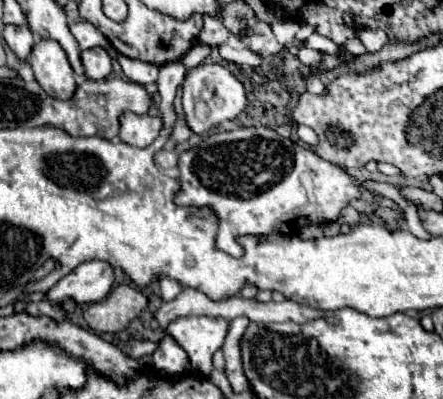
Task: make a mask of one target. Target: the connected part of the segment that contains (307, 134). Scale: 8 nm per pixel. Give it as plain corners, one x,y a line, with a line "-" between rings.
297,125
297,137
299,137
303,143
307,143
307,145
317,145
317,135
315,135
315,131
313,131
311,127
307,127
307,125

